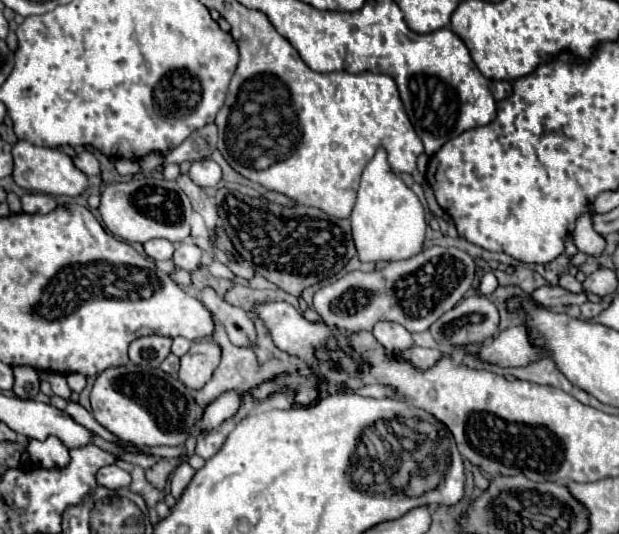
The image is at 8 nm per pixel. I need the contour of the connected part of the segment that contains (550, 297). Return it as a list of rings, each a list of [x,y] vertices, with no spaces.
[[[544,285],[532,291],[532,299],[538,301],[542,307],[554,307],[554,305],[582,305],[588,301],[588,297],[584,293],[580,295],[572,295],[562,287],[552,287],[552,285]]]

